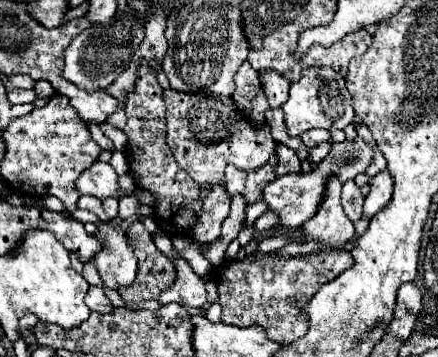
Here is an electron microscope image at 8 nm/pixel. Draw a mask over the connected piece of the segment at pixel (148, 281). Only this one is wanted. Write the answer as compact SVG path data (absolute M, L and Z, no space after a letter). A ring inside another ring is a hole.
M134 221L130 229L126 229L126 237L138 257L138 275L134 287L120 291L120 297L130 303L158 299L160 293L174 283L172 261L162 251L158 251L148 229L140 221Z

